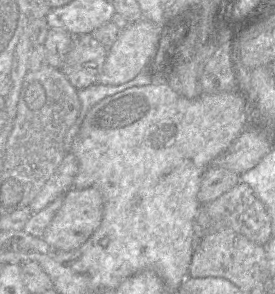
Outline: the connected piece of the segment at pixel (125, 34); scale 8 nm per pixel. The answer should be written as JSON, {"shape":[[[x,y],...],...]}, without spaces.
{"shape":[[[143,18],[121,30],[108,49],[108,55],[96,84],[121,85],[133,80],[142,71],[156,51],[162,25]]]}

